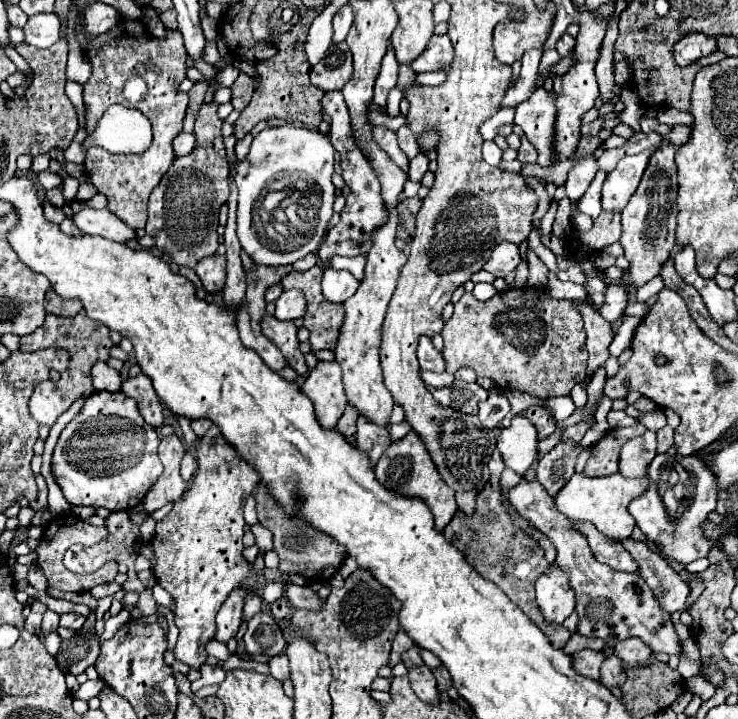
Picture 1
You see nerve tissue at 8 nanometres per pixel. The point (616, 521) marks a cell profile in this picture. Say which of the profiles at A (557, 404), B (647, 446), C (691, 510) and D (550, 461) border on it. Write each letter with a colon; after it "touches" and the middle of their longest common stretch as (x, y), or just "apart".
A: apart
B: touches (630, 477)
C: touches (637, 497)
D: touches (564, 485)

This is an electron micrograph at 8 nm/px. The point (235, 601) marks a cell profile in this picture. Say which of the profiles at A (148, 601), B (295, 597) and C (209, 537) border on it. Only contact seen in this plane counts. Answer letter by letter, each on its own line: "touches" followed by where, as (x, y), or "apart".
A: apart
B: apart
C: touches (220, 608)

